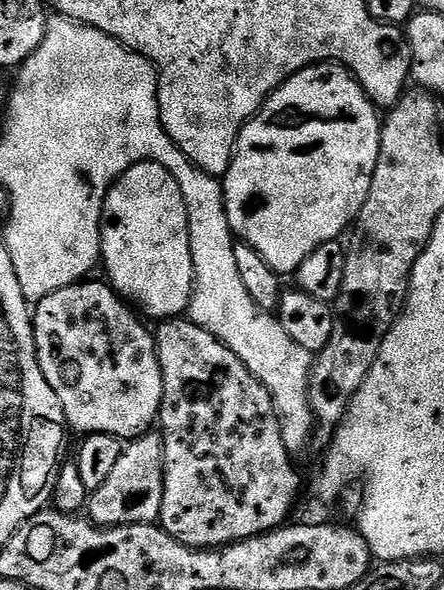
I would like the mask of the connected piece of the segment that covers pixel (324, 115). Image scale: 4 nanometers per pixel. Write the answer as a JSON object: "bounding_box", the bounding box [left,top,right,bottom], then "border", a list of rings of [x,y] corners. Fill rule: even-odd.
{"bounding_box":[221,62,382,276],"border":[[[319,62],[308,64],[300,72],[293,74],[279,90],[273,90],[258,113],[246,123],[240,132],[238,143],[234,146],[234,159],[230,162],[228,172],[221,179],[224,200],[226,201],[226,215],[228,224],[232,228],[235,239],[243,246],[256,248],[260,256],[264,256],[264,264],[272,268],[279,276],[293,275],[320,248],[320,244],[339,241],[346,229],[355,225],[358,213],[364,208],[364,200],[368,200],[368,188],[372,188],[372,172],[376,172],[376,160],[380,156],[380,136],[382,135],[382,122],[380,114],[369,96],[362,90],[358,79],[344,66],[333,62]]]}

